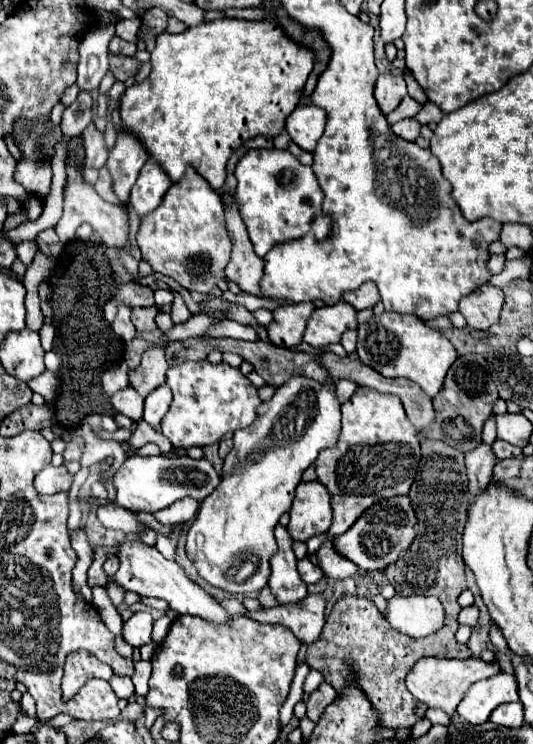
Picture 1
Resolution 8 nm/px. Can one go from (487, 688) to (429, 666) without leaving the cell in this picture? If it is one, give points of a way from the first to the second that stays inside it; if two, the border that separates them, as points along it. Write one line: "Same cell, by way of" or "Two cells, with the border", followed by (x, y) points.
Two cells, with the border (456, 717), (458, 705), (464, 698), (466, 691), (474, 683), (482, 679), (488, 679), (488, 677), (493, 677), (501, 672)

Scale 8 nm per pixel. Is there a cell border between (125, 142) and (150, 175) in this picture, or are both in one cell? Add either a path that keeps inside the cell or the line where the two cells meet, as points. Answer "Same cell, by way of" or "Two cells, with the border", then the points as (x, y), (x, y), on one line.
Two cells, with the border (129, 202), (132, 187), (134, 186), (134, 183), (136, 183), (136, 179), (138, 178), (140, 171), (142, 170), (143, 164), (150, 157)

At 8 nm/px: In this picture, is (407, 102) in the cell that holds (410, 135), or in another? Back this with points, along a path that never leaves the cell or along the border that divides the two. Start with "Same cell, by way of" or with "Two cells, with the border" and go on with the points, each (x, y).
Two cells, with the border (391, 126), (394, 123), (401, 121), (402, 119), (415, 118)

